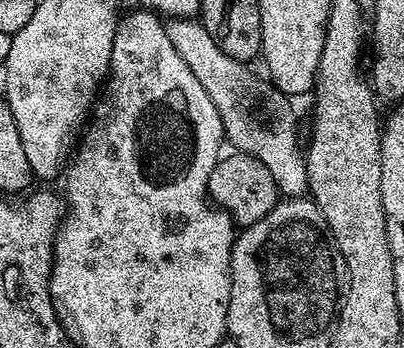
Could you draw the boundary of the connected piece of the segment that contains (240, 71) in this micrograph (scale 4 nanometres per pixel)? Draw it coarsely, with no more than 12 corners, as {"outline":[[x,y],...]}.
{"outline":[[200,19],[171,46],[211,94],[236,151],[282,197],[309,186],[290,97],[223,54]]}

